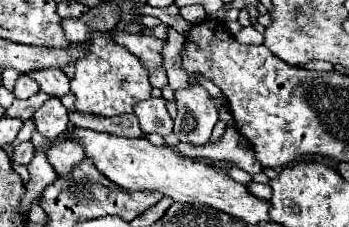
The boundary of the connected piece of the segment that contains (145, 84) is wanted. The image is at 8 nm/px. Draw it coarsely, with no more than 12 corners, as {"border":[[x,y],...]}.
{"border":[[101,31],[75,63],[77,111],[131,113],[151,97],[135,55]]}

